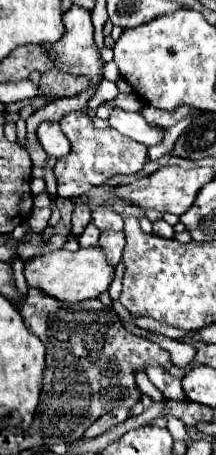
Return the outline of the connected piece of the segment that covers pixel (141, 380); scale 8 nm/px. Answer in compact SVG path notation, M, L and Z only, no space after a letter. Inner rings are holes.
M136 372L136 380L138 380L138 386L140 386L140 390L142 390L142 394L146 394L146 396L150 396L154 402L158 402L158 404L162 404L164 402L164 398L162 398L162 394L160 394L160 390L148 380L148 376L144 374L144 372Z

